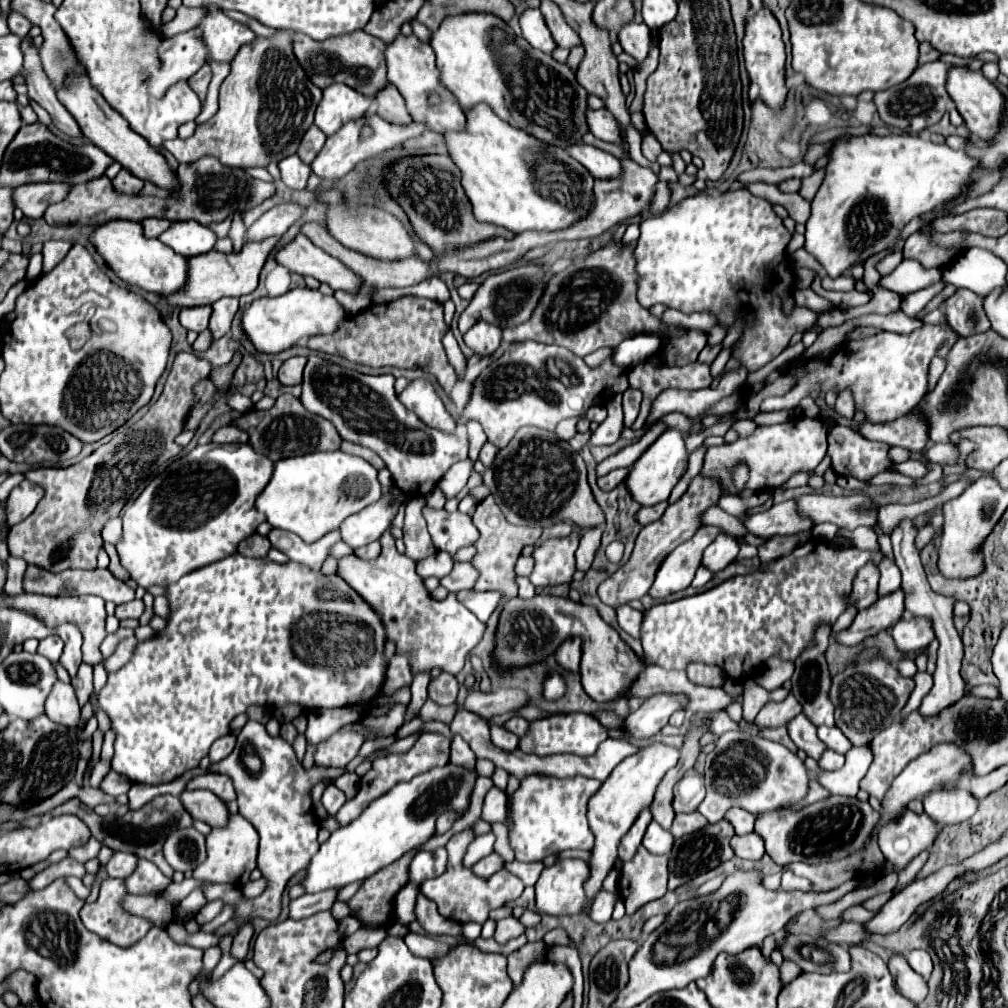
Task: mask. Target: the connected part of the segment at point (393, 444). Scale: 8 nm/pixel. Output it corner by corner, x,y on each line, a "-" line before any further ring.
308,358
300,400
310,412
330,420
344,440
380,454
386,468
392,472
394,486
402,492
426,496
454,462
468,458
468,438
462,432
444,434
422,424
418,416
408,412
398,400
394,376
390,374
364,376
322,358

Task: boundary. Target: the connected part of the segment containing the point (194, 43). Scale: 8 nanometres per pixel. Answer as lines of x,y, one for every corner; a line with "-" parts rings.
194,28
190,32
164,38
158,54
162,60
162,68
148,80
152,96
164,96
166,88
196,74
206,62
208,46
202,40
200,30

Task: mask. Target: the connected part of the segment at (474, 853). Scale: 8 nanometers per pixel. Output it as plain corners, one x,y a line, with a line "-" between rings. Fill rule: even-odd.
482,834
482,836
476,836
474,842
468,844
468,850
466,850
466,854
464,854
462,864
464,864
466,868
470,868
470,866
476,864
480,858
488,856
488,854
494,850
494,840
496,840
494,834

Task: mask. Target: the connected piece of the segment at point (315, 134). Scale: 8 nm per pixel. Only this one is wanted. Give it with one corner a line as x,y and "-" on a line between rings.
312,126
304,134
304,138
300,142
300,148
298,148
298,156
304,160
306,166
310,166
310,162
316,158
316,154
322,150
324,142
326,142
326,134
322,130
318,130
316,126

